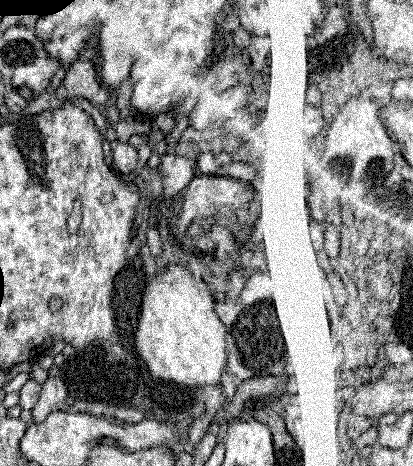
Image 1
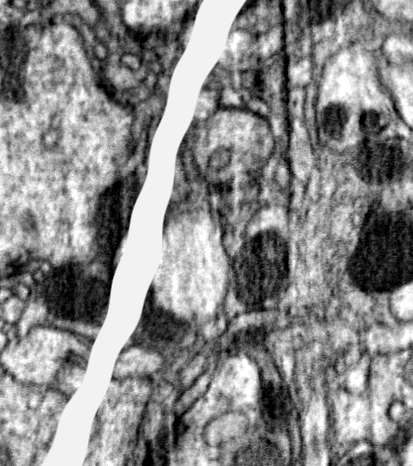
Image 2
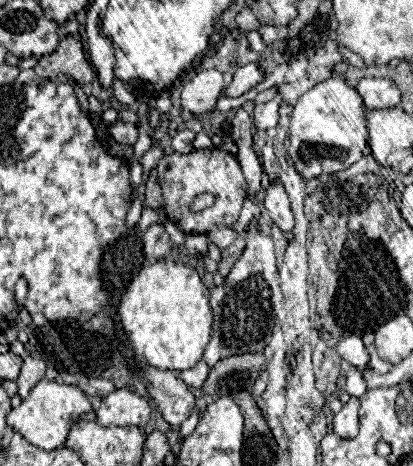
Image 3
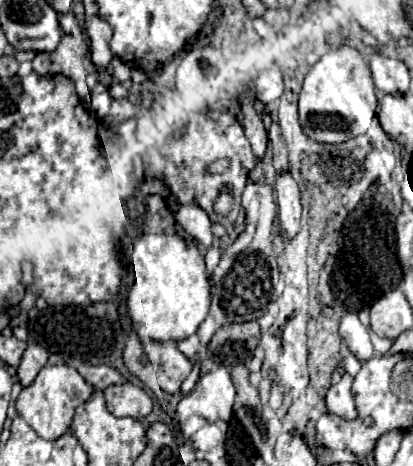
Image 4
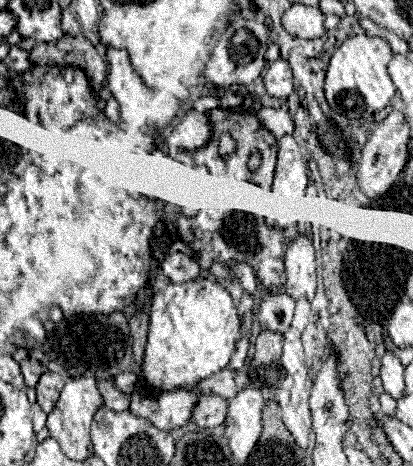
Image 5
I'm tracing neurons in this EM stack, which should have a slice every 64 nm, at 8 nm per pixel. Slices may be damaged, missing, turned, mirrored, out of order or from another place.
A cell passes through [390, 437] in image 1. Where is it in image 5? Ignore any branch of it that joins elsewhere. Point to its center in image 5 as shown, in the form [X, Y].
[409, 444]

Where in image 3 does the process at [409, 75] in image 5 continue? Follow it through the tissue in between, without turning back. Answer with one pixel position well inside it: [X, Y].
[377, 92]

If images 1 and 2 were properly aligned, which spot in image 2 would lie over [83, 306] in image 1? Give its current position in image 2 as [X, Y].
[60, 223]

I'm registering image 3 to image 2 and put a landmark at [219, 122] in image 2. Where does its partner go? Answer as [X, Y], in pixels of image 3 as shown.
[192, 165]

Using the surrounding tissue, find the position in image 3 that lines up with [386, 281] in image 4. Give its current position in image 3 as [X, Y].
[389, 305]

